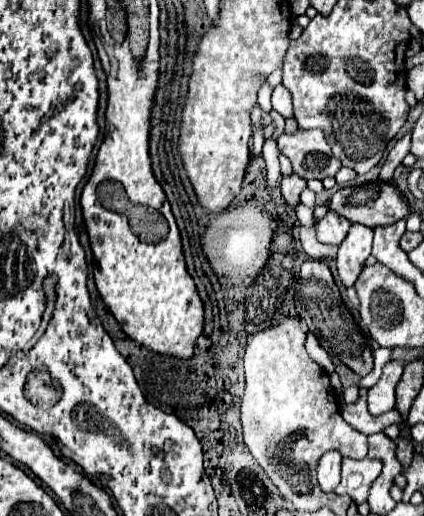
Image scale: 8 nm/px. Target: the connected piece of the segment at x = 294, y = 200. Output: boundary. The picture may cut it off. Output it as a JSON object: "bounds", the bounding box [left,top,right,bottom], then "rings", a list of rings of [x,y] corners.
{"bounds":[281,176,307,206],"rings":[[[285,176],[283,180],[281,180],[281,190],[283,190],[283,198],[285,198],[285,202],[289,204],[289,206],[297,206],[299,204],[299,196],[301,196],[301,192],[307,188],[307,180],[303,180],[303,178],[299,178],[299,176]]]}

